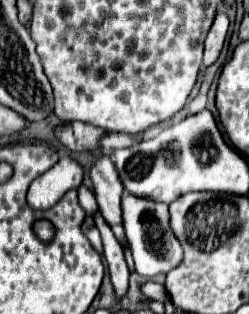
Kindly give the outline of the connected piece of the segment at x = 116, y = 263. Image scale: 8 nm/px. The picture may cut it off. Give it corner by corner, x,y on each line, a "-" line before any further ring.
104,244
104,256
106,256
106,262
108,262
108,270
110,270
110,276
112,276
112,284
114,284
114,290
120,296
126,294
126,288
128,288
128,264
124,260
124,252
122,252
122,246
118,248
118,244

